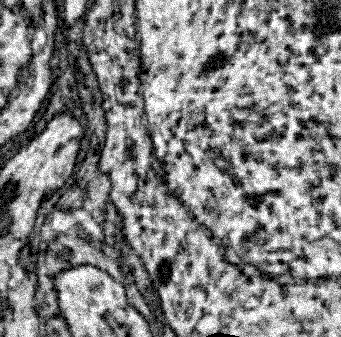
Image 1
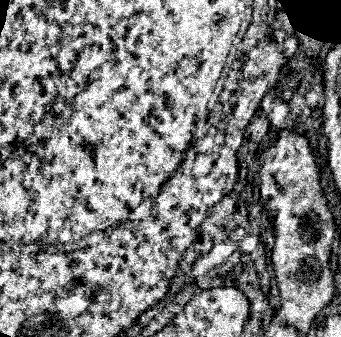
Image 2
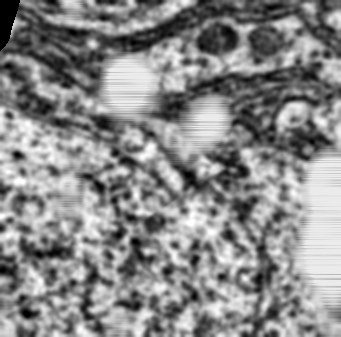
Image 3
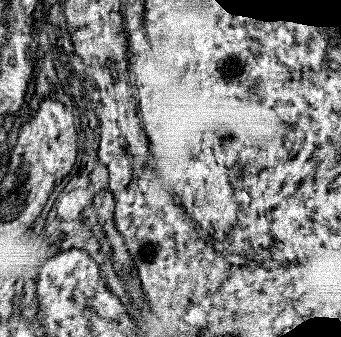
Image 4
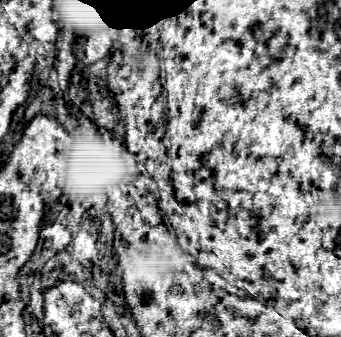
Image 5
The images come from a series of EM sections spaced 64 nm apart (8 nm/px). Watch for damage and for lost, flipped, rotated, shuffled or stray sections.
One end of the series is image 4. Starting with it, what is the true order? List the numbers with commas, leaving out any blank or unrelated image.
4, 1, 5, 2, 3

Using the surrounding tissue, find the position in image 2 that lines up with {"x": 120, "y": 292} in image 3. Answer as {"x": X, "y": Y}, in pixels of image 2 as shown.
{"x": 32, "y": 102}

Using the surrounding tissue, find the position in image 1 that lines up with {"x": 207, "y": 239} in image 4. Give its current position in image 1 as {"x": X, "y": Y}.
{"x": 219, "y": 247}

